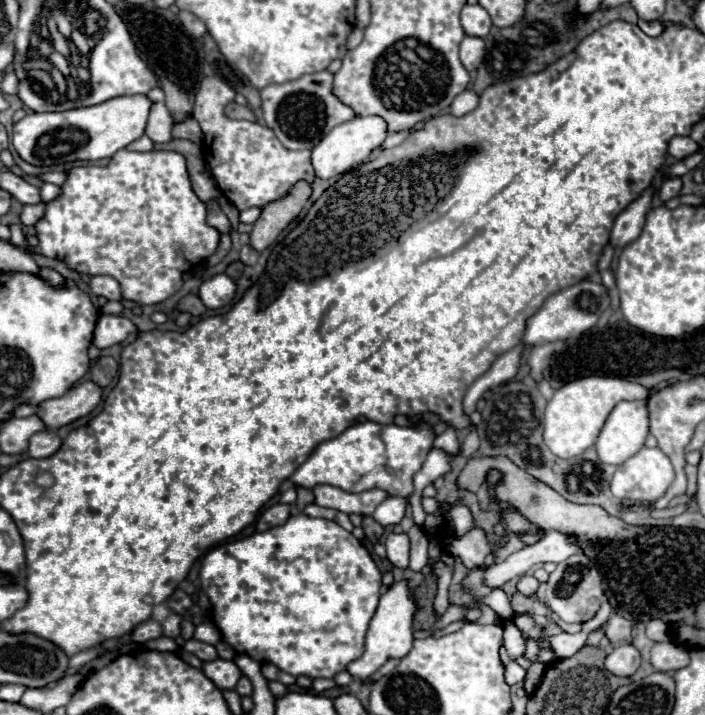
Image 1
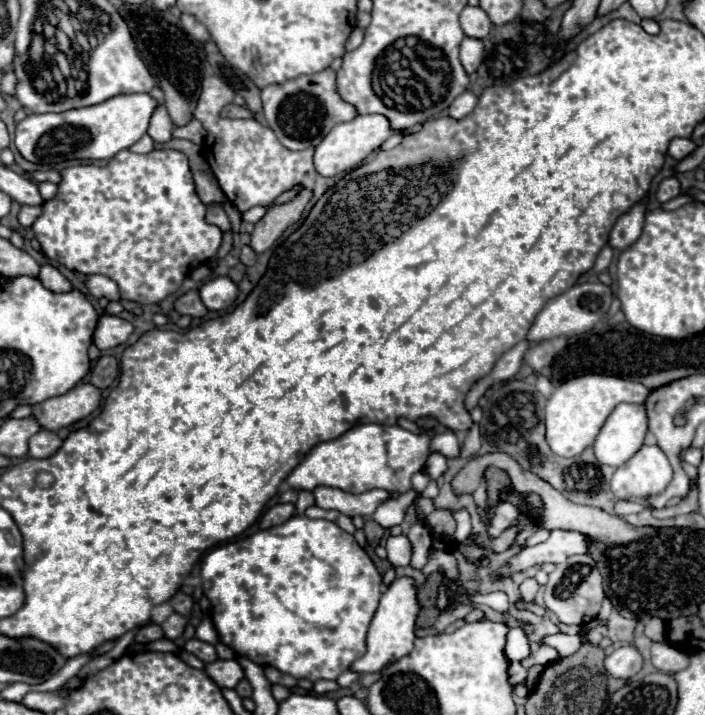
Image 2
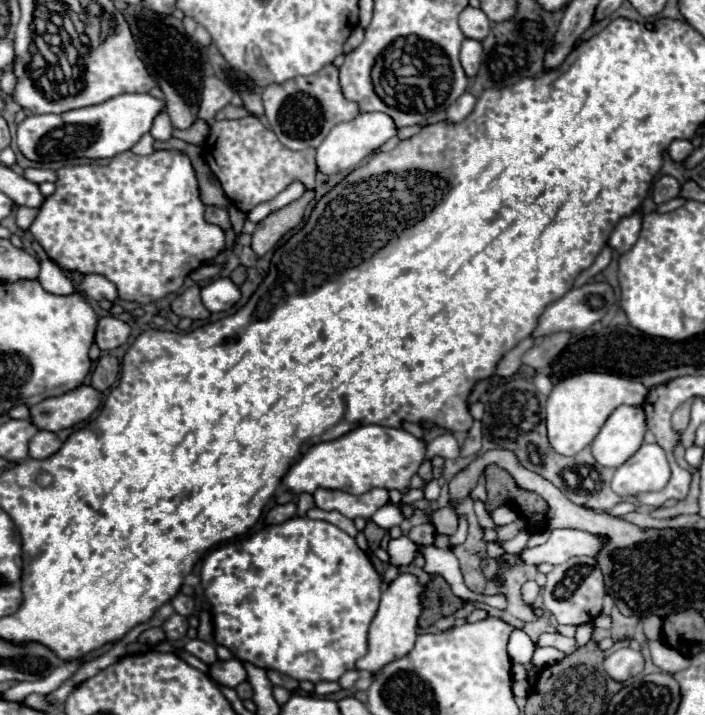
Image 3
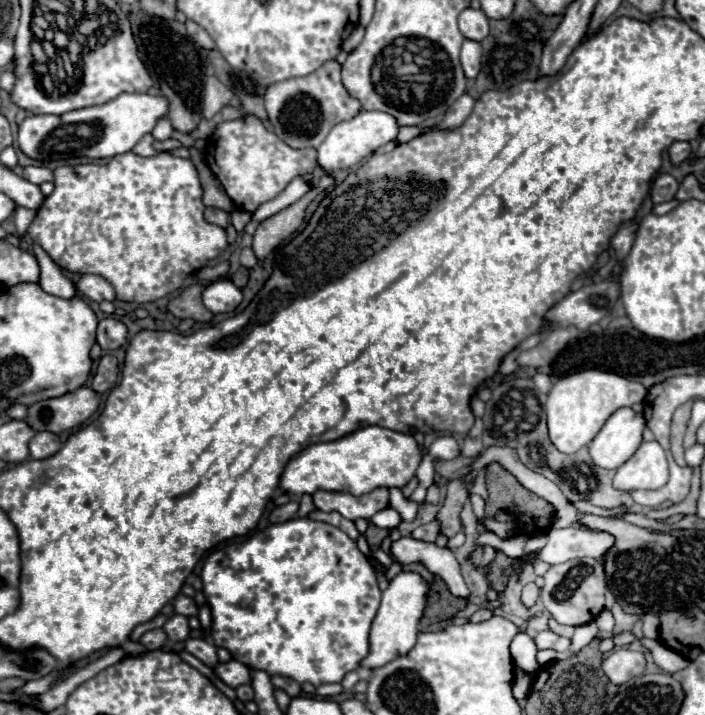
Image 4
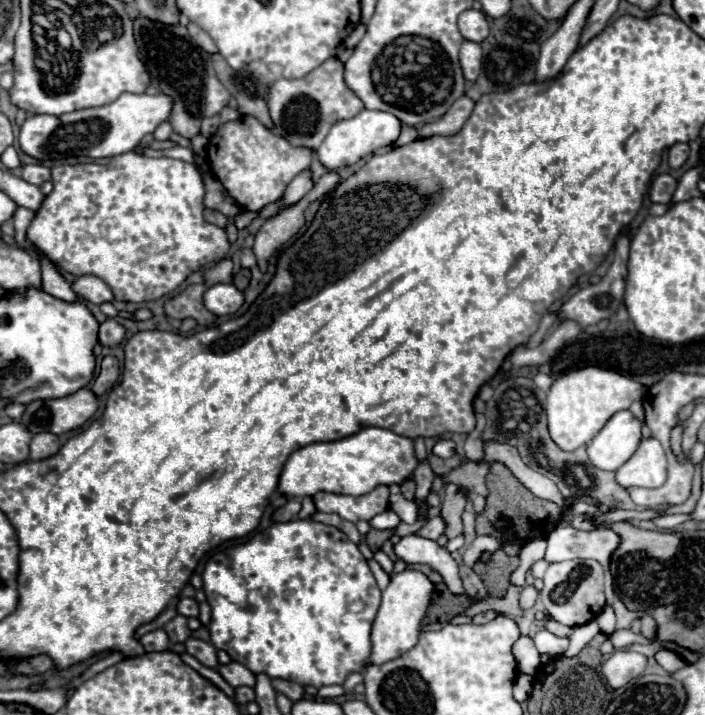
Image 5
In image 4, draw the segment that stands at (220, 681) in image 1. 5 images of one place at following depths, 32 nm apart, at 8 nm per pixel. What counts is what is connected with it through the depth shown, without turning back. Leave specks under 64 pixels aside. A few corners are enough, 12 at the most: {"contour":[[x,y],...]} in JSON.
{"contour":[[238,660],[216,666],[216,674],[232,688],[252,684],[250,668]]}

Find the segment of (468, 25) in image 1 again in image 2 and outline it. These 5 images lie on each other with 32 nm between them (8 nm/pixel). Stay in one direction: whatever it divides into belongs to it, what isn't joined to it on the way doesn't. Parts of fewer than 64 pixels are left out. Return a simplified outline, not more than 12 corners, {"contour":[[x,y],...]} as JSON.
{"contour":[[466,6],[460,12],[462,32],[486,38],[490,18],[482,8]]}

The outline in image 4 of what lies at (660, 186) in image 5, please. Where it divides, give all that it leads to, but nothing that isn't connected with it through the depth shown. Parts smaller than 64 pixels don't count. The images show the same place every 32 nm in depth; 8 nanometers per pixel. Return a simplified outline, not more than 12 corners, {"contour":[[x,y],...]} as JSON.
{"contour":[[660,174],[652,184],[652,202],[670,202],[678,190],[676,178]]}

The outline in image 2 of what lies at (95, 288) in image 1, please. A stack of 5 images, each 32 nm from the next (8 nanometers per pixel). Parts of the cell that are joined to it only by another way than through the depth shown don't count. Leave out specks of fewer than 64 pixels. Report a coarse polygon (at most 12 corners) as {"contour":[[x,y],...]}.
{"contour":[[88,276],[86,290],[94,298],[120,300],[108,276]]}

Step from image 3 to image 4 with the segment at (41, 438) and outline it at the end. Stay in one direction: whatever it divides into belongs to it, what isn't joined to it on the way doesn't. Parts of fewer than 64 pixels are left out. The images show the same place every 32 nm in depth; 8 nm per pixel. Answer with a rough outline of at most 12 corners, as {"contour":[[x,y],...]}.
{"contour":[[38,432],[30,440],[30,458],[42,460],[60,450],[60,438]]}

